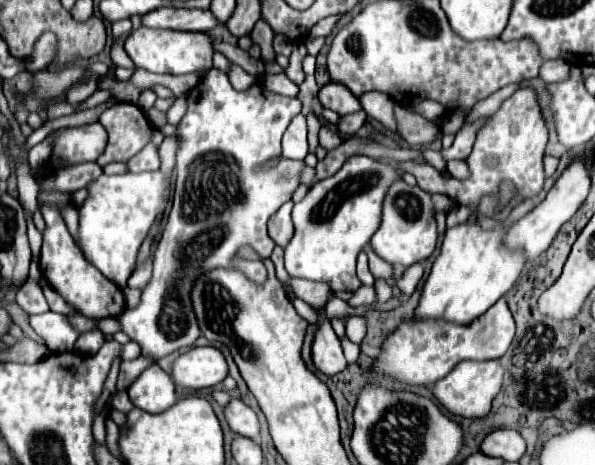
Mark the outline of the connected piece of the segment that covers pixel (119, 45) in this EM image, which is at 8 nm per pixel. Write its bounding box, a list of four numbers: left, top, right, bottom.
[111,33,136,70]

